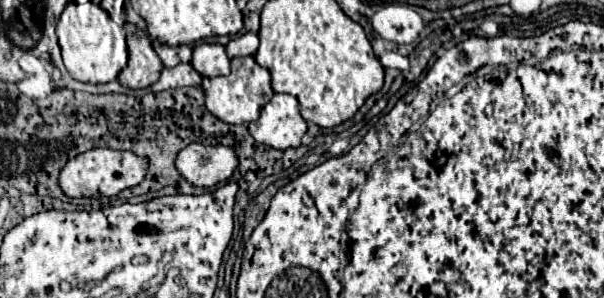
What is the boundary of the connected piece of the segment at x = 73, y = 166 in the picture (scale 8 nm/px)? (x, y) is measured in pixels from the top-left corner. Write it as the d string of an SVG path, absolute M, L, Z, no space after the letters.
M91 149L75 159L71 159L59 175L59 185L69 197L91 197L93 193L101 193L105 197L117 195L123 189L135 187L145 181L149 161L147 157L139 157L133 151L115 151L115 149Z

